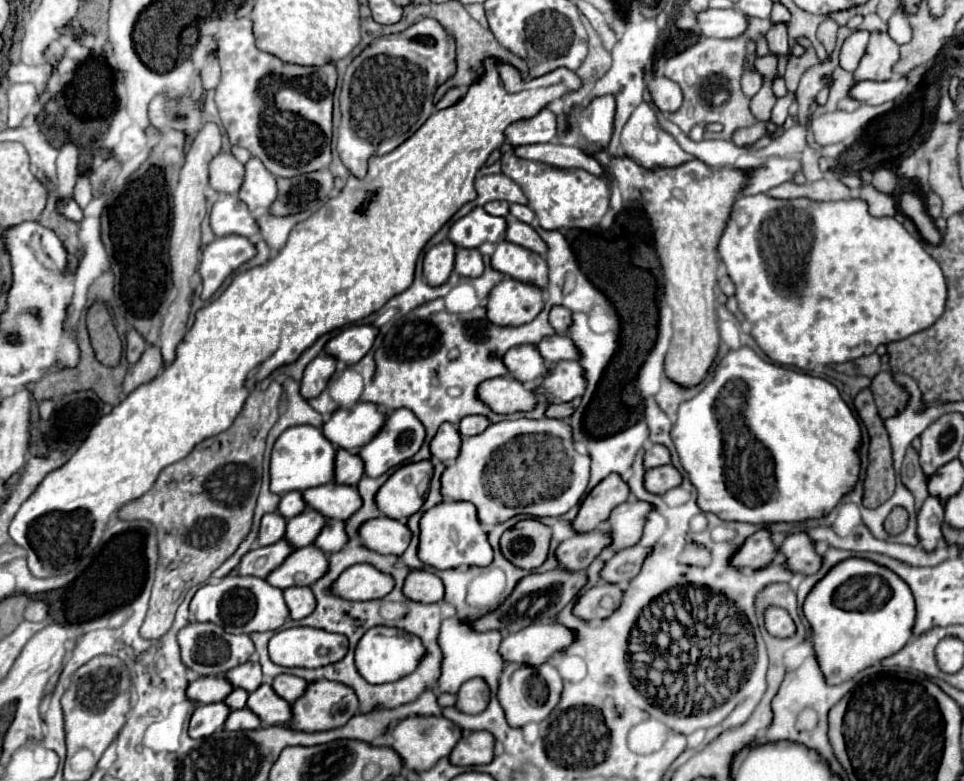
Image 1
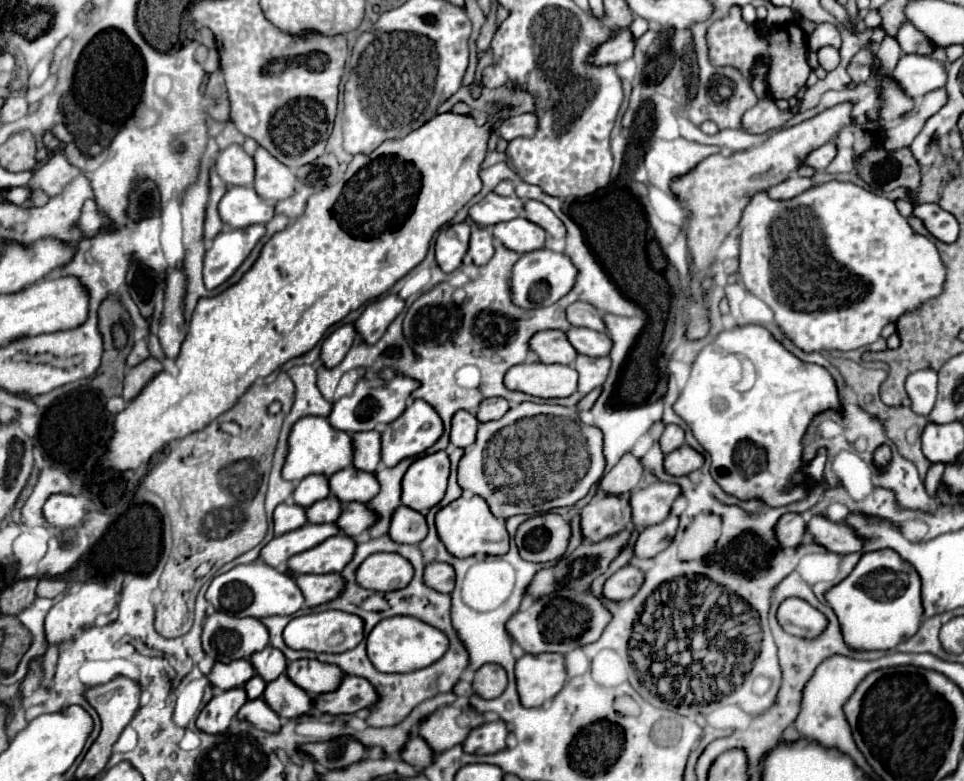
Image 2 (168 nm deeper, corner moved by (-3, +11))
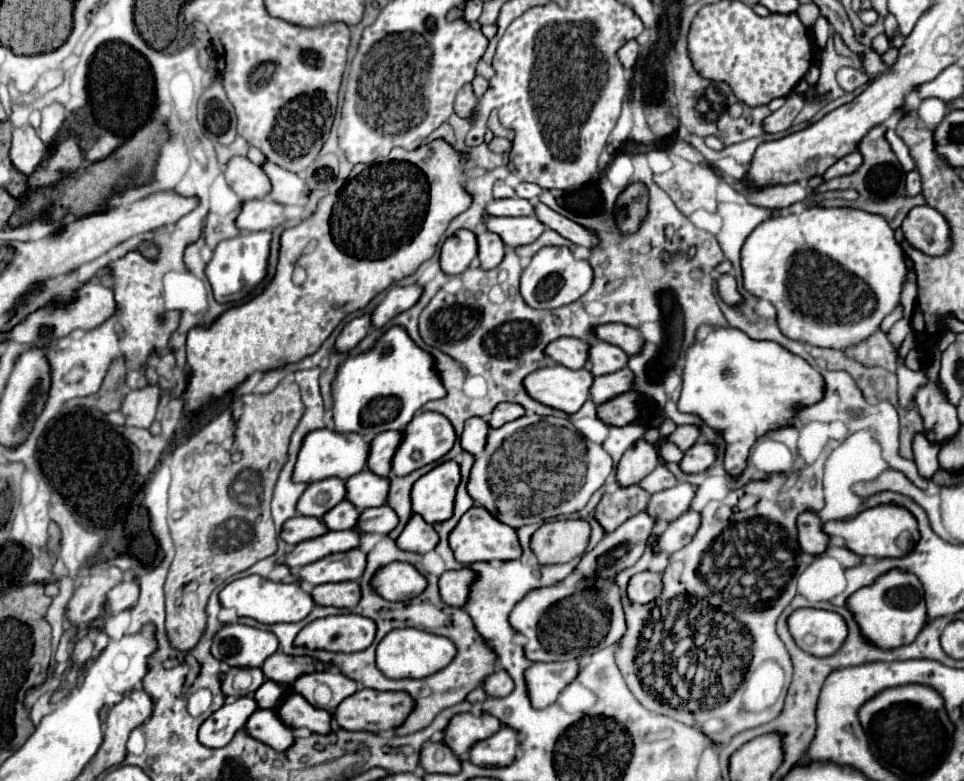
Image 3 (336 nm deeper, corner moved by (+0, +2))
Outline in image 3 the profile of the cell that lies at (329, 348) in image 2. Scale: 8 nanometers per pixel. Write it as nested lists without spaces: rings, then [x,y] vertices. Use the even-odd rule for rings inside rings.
[[[365,313],[365,315],[361,315],[361,317],[355,317],[353,321],[349,321],[345,327],[343,327],[343,331],[341,331],[341,335],[337,337],[337,349],[339,351],[349,351],[349,349],[353,349],[367,333],[369,333],[369,329],[371,329],[371,313]]]

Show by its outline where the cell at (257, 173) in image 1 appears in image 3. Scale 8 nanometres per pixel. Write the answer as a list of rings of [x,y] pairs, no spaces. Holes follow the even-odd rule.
[[[265,163],[263,169],[271,177],[271,183],[273,183],[273,189],[269,193],[273,201],[279,201],[281,205],[305,205],[307,203],[309,187],[297,173],[291,173],[275,163]]]

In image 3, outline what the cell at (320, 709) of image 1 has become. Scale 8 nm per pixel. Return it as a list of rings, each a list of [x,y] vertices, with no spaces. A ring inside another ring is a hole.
[[[361,689],[355,693],[355,697],[347,697],[339,709],[335,709],[333,719],[337,721],[339,727],[347,731],[371,731],[371,733],[381,733],[381,731],[391,731],[401,727],[411,711],[415,709],[415,699],[405,693],[405,691],[375,691],[375,689]]]

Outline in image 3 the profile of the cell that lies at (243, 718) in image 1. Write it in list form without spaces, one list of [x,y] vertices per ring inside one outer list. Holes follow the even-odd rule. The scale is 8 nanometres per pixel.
[[[257,709],[249,717],[245,729],[253,739],[273,747],[275,751],[287,751],[295,741],[293,729],[285,725],[273,709]]]

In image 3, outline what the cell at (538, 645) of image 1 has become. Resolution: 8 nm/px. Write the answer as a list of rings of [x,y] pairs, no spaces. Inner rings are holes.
[[[583,577],[577,579],[577,587],[567,587],[563,581],[531,589],[511,611],[509,617],[511,625],[523,633],[529,641],[525,645],[525,655],[531,661],[567,661],[577,659],[585,653],[593,653],[597,649],[603,649],[607,645],[617,643],[625,635],[625,615],[623,615],[623,603],[621,603],[621,591],[619,585],[613,579],[601,579],[601,577]]]

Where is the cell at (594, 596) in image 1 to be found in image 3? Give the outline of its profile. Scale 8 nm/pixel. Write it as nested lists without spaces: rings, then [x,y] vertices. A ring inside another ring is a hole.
[[[643,571],[631,577],[627,593],[633,603],[651,603],[661,597],[661,589],[663,589],[661,573]]]

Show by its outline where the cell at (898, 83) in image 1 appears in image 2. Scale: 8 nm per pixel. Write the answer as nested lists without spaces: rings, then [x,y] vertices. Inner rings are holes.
[[[904,54],[890,76],[910,98],[914,98],[944,86],[946,66],[928,56]]]

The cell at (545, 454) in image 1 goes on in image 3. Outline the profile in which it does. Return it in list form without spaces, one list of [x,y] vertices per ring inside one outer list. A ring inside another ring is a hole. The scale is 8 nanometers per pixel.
[[[523,415],[519,417],[519,421],[511,421],[499,429],[491,429],[485,451],[479,457],[475,457],[467,489],[469,495],[487,511],[495,513],[499,521],[511,525],[513,529],[519,529],[529,523],[539,523],[555,519],[559,515],[581,511],[591,499],[591,495],[605,483],[611,469],[613,461],[609,453],[601,445],[587,441],[573,427],[571,421],[559,417]]]

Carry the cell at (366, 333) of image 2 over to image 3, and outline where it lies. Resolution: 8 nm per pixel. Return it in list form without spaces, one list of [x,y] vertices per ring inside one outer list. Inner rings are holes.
[[[417,283],[407,285],[407,287],[399,287],[399,285],[391,287],[387,297],[373,311],[373,327],[383,327],[395,315],[411,309],[419,301],[421,295],[423,295],[423,287]]]

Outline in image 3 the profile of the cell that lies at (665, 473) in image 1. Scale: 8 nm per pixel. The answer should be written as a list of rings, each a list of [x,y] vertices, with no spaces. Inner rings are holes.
[[[695,443],[679,463],[685,473],[701,473],[717,459],[717,447],[711,443]]]

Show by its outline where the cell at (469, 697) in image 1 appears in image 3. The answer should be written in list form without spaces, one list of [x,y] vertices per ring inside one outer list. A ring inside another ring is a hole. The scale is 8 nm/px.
[[[501,667],[491,677],[487,677],[487,681],[483,685],[483,689],[487,691],[489,697],[505,697],[513,691],[513,687],[515,687],[515,683],[513,683],[511,675]]]

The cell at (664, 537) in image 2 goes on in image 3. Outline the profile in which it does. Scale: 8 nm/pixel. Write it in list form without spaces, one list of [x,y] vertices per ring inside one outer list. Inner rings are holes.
[[[689,509],[679,519],[671,521],[667,531],[659,535],[659,541],[655,543],[655,551],[665,551],[665,553],[679,551],[693,539],[699,525],[701,525],[701,515],[697,511]]]

